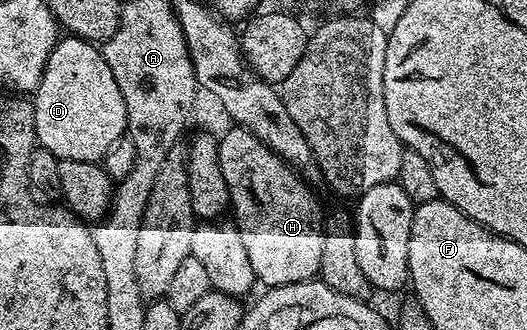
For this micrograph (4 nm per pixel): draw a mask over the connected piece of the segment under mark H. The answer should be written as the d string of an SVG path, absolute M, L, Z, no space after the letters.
M245 127L229 128L218 139L222 177L226 177L231 210L236 210L234 226L240 231L242 245L246 245L257 280L269 288L317 278L326 227L312 196L313 188Z

